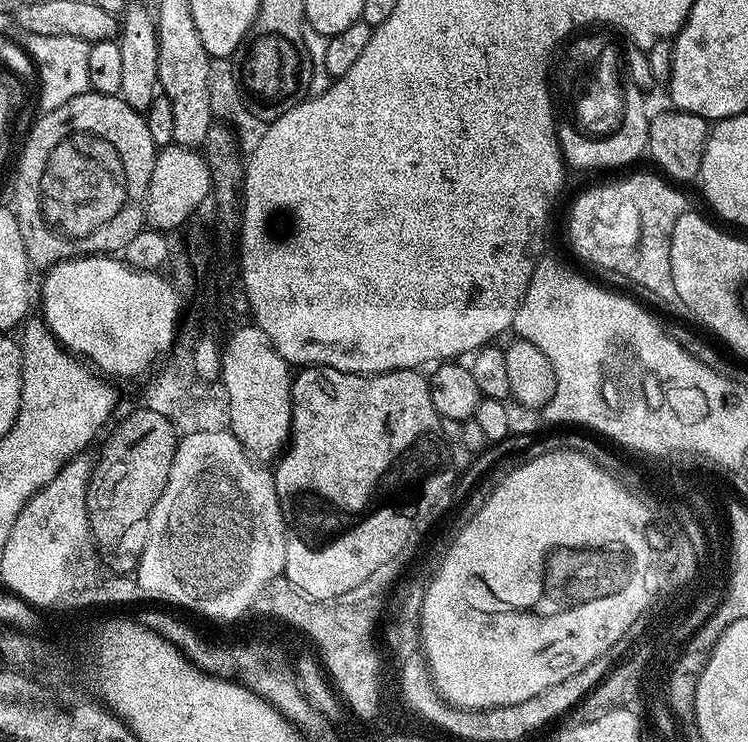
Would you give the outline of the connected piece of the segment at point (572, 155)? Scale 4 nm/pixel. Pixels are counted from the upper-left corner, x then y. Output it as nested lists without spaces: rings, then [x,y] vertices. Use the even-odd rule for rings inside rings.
[[[632,84],[623,89],[624,117],[619,126],[608,136],[589,136],[587,132],[571,123],[561,123],[556,129],[556,137],[560,143],[560,153],[564,156],[564,163],[572,168],[624,168],[632,164],[648,151],[650,138],[650,111],[644,101],[644,92],[638,85]]]

